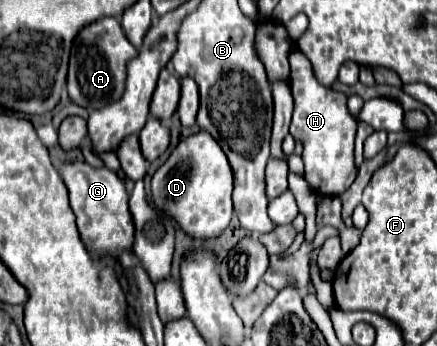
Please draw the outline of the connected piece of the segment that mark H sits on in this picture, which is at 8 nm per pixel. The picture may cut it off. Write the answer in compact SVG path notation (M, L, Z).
M300 51L289 53L291 92L295 98L291 136L303 144L305 180L321 196L341 196L355 180L355 132L357 122L347 110L347 96L317 82L309 58Z

